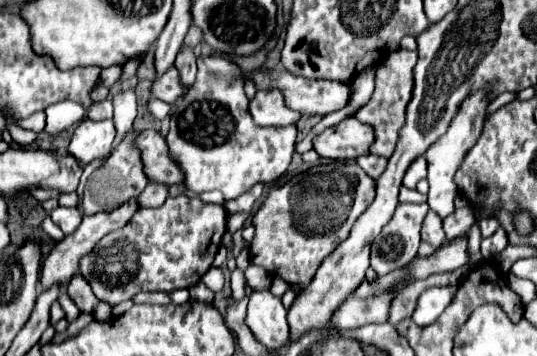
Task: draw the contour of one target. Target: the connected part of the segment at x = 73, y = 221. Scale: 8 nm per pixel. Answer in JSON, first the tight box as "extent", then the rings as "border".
{"extent":[50,206,82,234],"border":[[[58,206],[56,210],[50,212],[50,216],[52,216],[54,224],[60,226],[60,230],[64,234],[72,234],[82,222],[82,214],[80,214],[78,208],[62,208],[62,206]]]}

